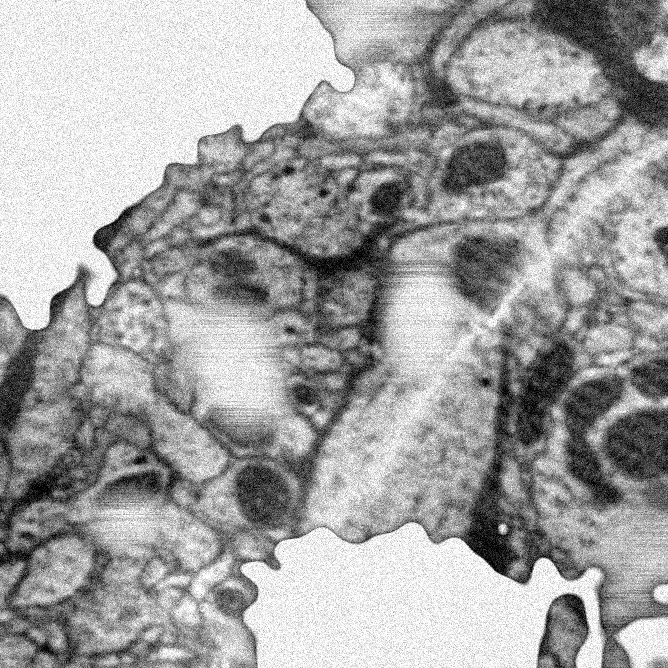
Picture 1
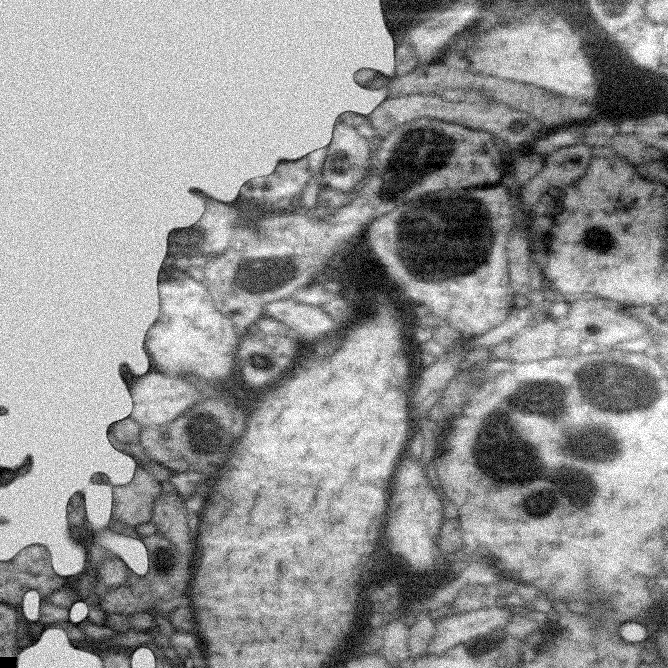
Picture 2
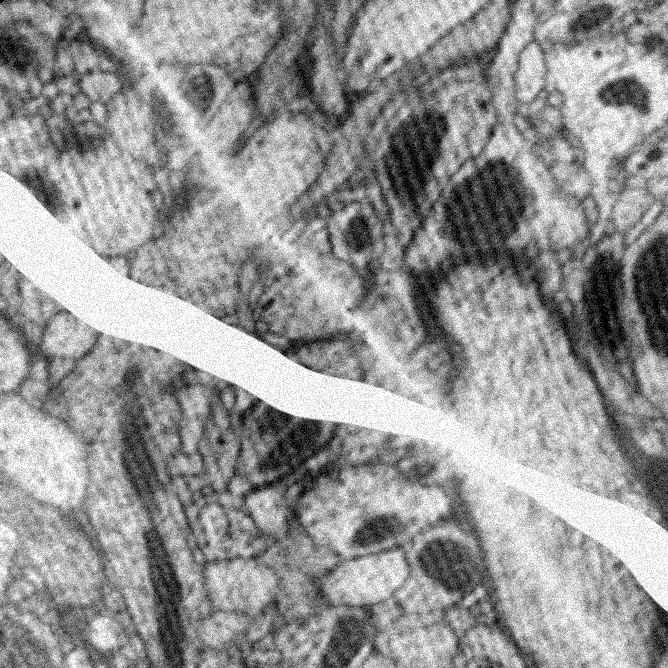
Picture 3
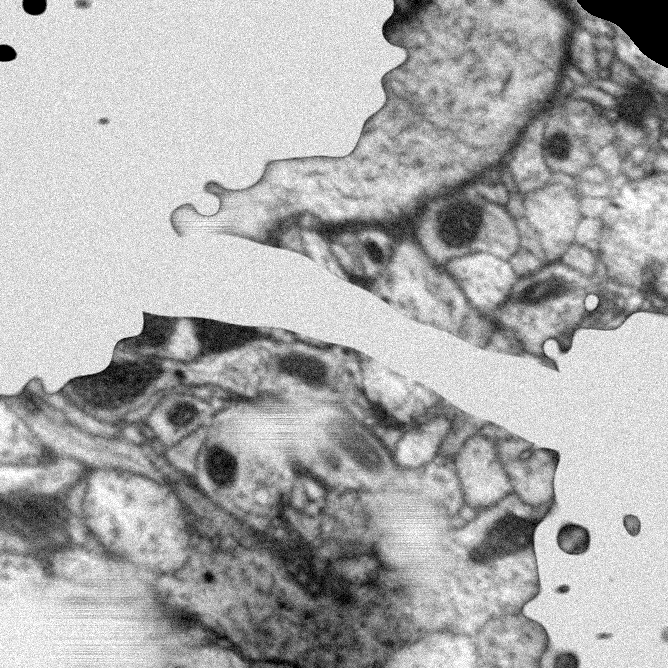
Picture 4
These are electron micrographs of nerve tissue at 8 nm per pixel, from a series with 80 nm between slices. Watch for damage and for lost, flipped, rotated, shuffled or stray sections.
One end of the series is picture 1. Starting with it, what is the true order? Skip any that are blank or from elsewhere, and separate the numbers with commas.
1, 3, 4, 2

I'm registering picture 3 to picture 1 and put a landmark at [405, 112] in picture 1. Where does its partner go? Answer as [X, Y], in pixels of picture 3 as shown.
[326, 143]

